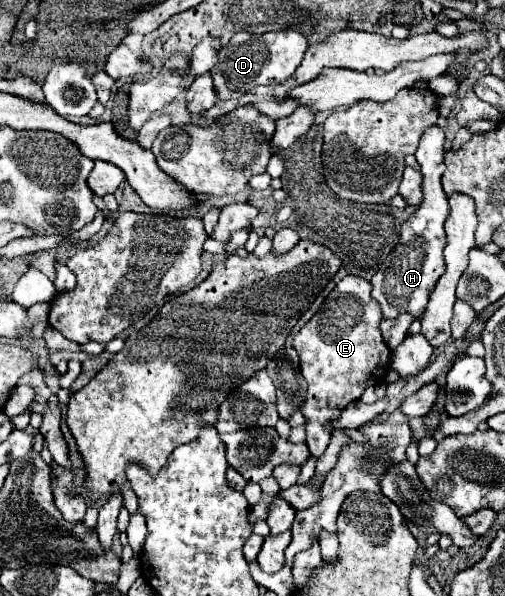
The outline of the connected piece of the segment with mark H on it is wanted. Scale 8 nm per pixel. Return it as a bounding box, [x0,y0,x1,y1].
[370,127,448,319]

